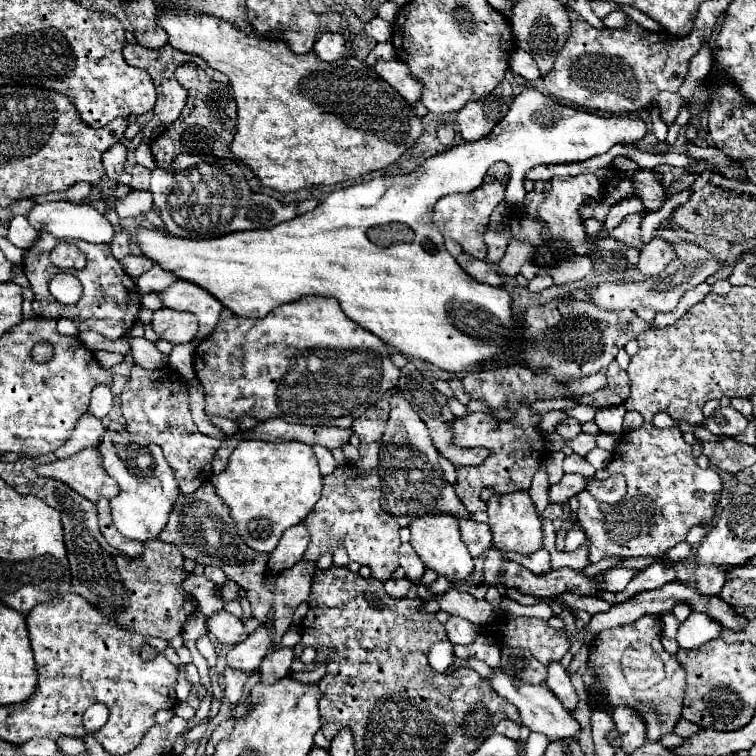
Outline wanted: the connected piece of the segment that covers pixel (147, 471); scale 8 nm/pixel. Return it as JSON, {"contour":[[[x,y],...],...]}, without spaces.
{"contour":[[[106,430],[102,442],[98,444],[98,452],[102,454],[104,470],[120,486],[120,494],[110,500],[114,526],[126,538],[146,542],[160,534],[180,492],[172,468],[164,460],[160,446],[140,444],[138,438],[138,434],[130,434],[128,430]]]}

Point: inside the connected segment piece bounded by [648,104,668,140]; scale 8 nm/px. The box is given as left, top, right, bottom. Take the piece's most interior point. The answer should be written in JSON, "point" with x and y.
{"point":[660,128]}

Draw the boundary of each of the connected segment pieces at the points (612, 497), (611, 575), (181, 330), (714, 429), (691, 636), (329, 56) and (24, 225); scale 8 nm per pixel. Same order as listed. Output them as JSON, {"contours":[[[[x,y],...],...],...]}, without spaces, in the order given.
{"contours":[[[[610,476],[608,480],[596,480],[596,478],[588,478],[588,490],[596,500],[604,500],[604,502],[618,502],[624,498],[624,490],[626,490],[626,482],[620,476]]],[[[614,568],[610,572],[604,572],[604,588],[610,592],[622,592],[632,578],[636,570],[624,570],[624,568]]],[[[160,308],[154,312],[152,328],[156,334],[172,344],[190,342],[198,332],[198,320],[192,312],[178,312],[170,308]]],[[[732,406],[716,408],[706,420],[706,428],[716,436],[740,436],[748,426],[748,420]]],[[[692,612],[686,622],[680,624],[678,628],[678,644],[680,648],[696,648],[706,644],[708,640],[720,638],[722,632],[722,624],[716,622],[714,618],[710,618],[708,614],[700,614],[700,612]]],[[[326,32],[326,34],[322,34],[314,42],[312,52],[320,60],[324,60],[324,62],[334,62],[334,60],[344,58],[344,56],[354,56],[354,50],[348,50],[346,48],[346,40],[338,32]]],[[[14,216],[8,226],[6,240],[10,240],[14,246],[26,250],[36,240],[36,234],[38,234],[38,230],[34,230],[24,216]]]]}

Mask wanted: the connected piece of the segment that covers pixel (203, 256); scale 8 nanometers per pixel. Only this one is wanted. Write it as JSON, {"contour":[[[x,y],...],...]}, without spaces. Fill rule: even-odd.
{"contour":[[[528,84],[526,90],[514,98],[508,114],[482,140],[464,142],[444,150],[442,154],[436,154],[420,164],[410,174],[384,176],[340,188],[324,198],[312,212],[282,222],[272,230],[242,230],[214,240],[184,240],[164,236],[158,230],[140,230],[136,238],[148,258],[168,268],[170,272],[176,272],[178,278],[204,286],[238,316],[264,318],[274,308],[298,302],[308,296],[332,296],[340,302],[348,318],[376,334],[388,348],[458,374],[498,358],[504,354],[506,346],[512,344],[506,336],[498,338],[498,332],[514,328],[512,296],[504,288],[476,282],[460,268],[456,258],[444,248],[444,236],[432,222],[436,202],[446,194],[472,192],[482,184],[486,168],[502,160],[510,164],[511,168],[505,201],[511,206],[520,206],[526,195],[524,178],[530,168],[540,164],[584,162],[598,154],[606,154],[614,144],[634,144],[644,134],[646,124],[642,120],[602,118],[596,114],[580,112],[556,104],[552,98]],[[428,244],[432,244],[432,250],[426,248]]]}

